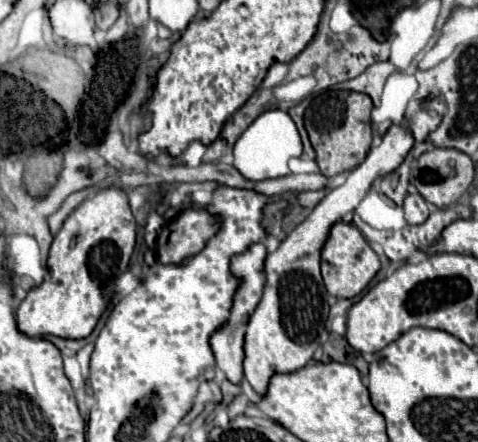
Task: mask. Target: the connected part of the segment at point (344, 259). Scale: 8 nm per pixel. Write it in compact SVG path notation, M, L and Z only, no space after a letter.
M337 222L331 226L329 236L321 248L321 272L323 272L325 288L329 294L333 294L335 298L357 296L377 274L379 266L381 264L379 264L377 254L369 248L369 244L365 242L365 238L355 226L347 222Z

